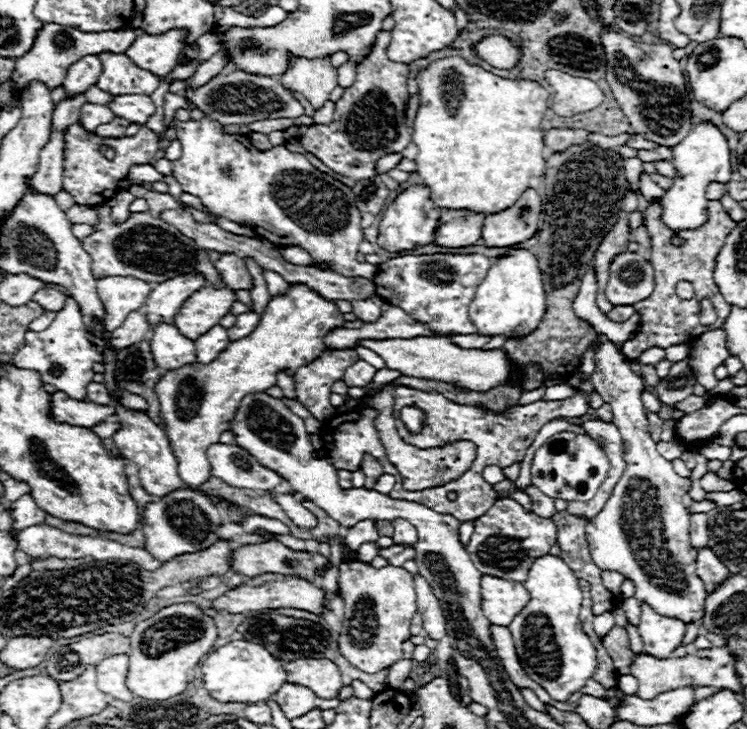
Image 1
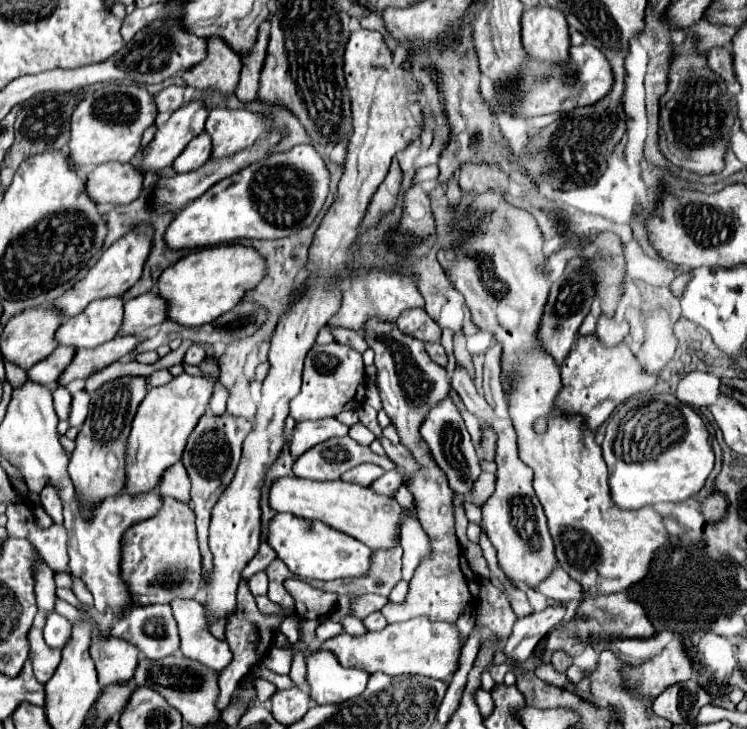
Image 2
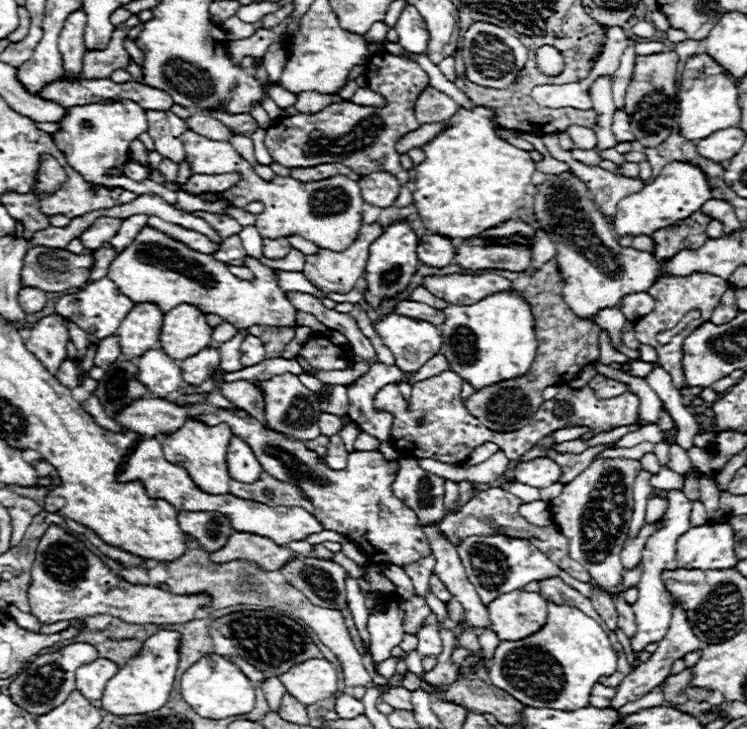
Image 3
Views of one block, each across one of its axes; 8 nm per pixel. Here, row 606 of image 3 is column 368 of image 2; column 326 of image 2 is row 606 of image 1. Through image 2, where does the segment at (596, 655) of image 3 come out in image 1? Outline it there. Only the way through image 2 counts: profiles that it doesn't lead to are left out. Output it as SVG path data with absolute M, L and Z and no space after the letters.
M546 554L532 564L524 586L530 592L530 602L508 626L518 660L526 674L536 684L544 686L554 700L568 702L574 692L584 688L586 680L592 678L598 668L596 648L584 634L578 618L582 604L578 578L560 558Z

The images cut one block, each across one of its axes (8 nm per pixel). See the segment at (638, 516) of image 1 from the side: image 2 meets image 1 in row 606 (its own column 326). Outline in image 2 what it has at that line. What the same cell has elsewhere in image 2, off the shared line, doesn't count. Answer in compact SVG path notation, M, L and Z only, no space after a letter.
M306 652L308 684L316 704L340 704L364 692L370 674L342 668L330 652Z

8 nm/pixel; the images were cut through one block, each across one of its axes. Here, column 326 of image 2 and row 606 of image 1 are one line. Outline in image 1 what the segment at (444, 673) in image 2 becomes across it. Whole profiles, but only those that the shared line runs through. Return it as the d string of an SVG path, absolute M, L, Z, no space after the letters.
M640 602L640 608L642 608L642 616L638 622L638 632L644 642L644 652L658 656L660 659L671 657L672 652L682 642L686 624L679 619L654 612L644 602Z

